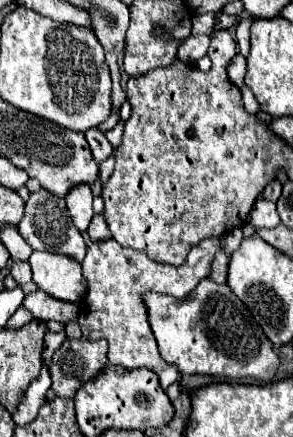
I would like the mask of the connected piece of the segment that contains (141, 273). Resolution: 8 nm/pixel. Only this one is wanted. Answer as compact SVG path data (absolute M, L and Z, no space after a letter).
M233 228L223 236L201 240L205 244L193 246L185 264L177 268L167 264L157 264L151 258L147 258L145 252L123 248L115 240L93 242L81 264L83 276L89 284L83 308L79 312L79 326L81 326L83 338L87 340L105 338L109 342L109 352L107 352L109 364L117 364L127 370L149 368L159 376L161 386L167 388L177 380L179 370L173 364L167 364L157 352L157 342L147 320L147 306L143 304L143 294L159 292L175 298L187 296L189 292L195 290L199 280L203 280L209 274L209 264L215 258L215 252L223 250L233 254L239 248L241 240L243 240L241 228Z

